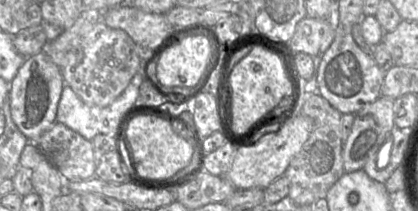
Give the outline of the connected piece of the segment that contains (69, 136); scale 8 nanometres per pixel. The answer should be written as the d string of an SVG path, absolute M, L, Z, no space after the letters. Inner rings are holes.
M55 122L33 141L66 182L88 180L95 176L91 141L62 123Z

